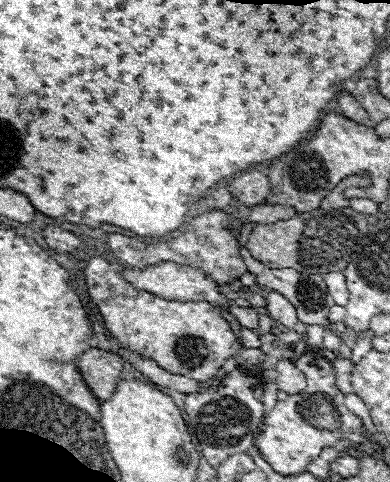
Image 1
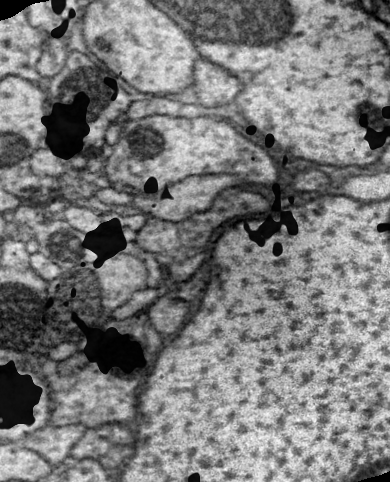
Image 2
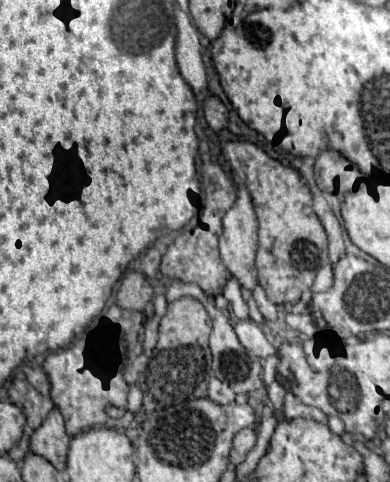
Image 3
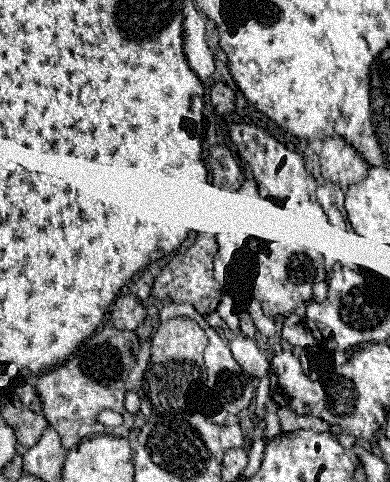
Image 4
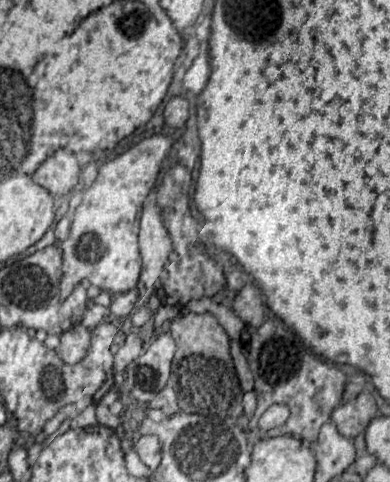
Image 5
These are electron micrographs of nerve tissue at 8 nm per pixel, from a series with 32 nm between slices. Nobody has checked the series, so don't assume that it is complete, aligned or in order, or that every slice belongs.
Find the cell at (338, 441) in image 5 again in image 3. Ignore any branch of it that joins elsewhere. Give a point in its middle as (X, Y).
(50, 441)

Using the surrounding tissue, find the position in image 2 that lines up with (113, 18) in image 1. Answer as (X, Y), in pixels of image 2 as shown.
(369, 401)

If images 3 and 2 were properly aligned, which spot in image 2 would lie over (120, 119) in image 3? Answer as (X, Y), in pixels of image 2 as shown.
(334, 272)

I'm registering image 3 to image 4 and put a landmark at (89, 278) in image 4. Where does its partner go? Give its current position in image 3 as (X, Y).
(96, 258)

